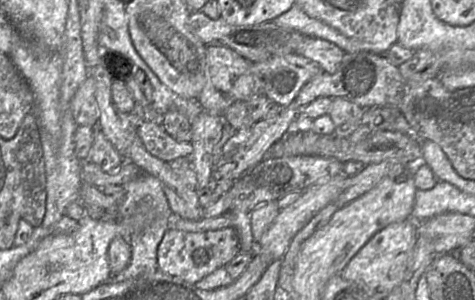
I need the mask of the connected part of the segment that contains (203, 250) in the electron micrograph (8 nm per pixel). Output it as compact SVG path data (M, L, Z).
M234 227L204 232L167 229L157 249L157 261L161 271L195 284L216 269L224 267L240 252L239 235Z

